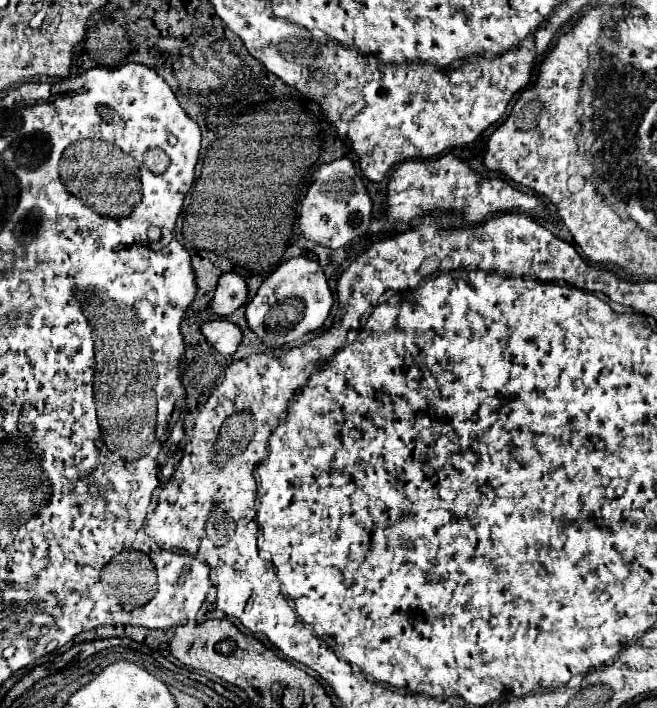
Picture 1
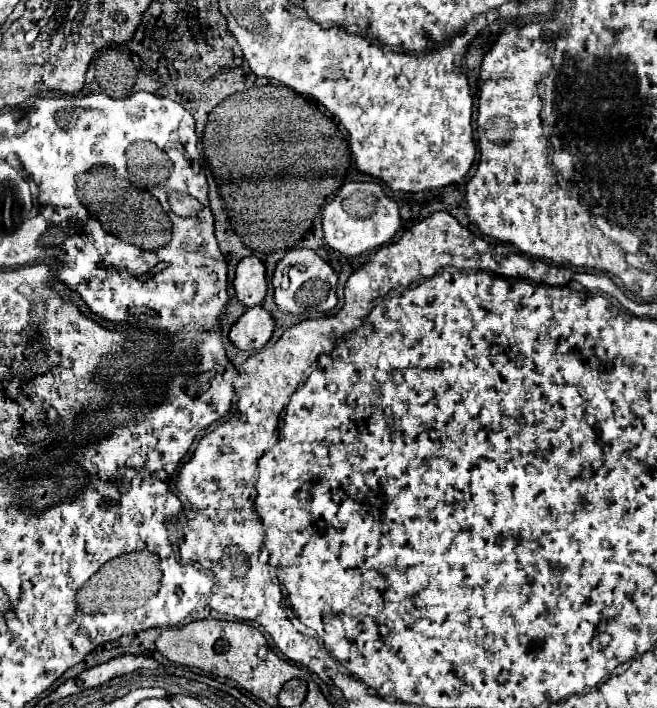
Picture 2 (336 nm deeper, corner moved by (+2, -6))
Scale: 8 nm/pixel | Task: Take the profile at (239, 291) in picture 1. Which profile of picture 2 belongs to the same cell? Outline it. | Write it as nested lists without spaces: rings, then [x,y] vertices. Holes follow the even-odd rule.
[[[246,256],[236,266],[236,278],[234,278],[234,292],[242,306],[252,308],[258,306],[268,290],[266,282],[266,270],[264,264],[256,256]]]

